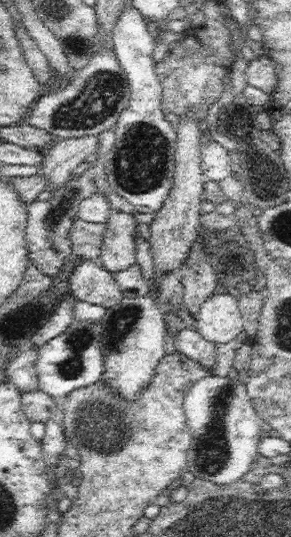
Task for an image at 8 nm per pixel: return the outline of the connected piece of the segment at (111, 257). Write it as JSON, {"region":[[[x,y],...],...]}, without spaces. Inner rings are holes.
{"region":[[[111,206],[100,254],[103,268],[113,274],[135,263],[135,213],[120,212]]]}

